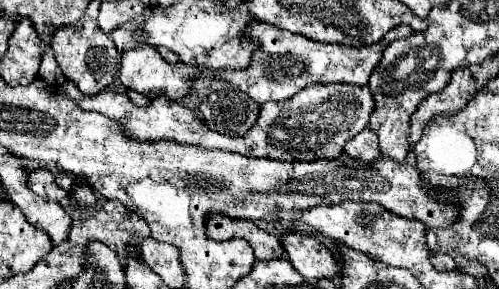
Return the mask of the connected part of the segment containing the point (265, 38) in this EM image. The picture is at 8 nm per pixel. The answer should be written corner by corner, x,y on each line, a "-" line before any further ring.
253,23
249,25
245,33
259,43
259,49
253,53
251,65
245,71
217,71
217,73
203,73
203,77
227,81
235,87
241,87
241,91
249,93
249,97
255,99
257,103
265,103
265,101
291,99
297,91
313,83
367,85
373,69
381,61
385,45
393,39
405,39
413,35
415,31
409,25
399,25
377,45
367,45
361,49
345,47
345,45
331,45
331,43
317,43
317,41
289,33
269,23

